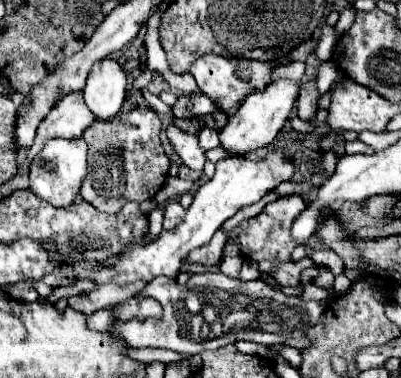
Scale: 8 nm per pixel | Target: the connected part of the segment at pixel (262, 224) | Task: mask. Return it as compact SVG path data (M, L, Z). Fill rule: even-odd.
M294 194L294 196L282 196L274 202L270 202L258 216L246 220L242 226L234 228L228 238L234 238L238 236L238 242L240 242L240 250L242 254L248 258L248 260L254 260L254 262L262 262L262 260L278 260L278 262L286 262L292 254L292 248L294 246L294 240L290 238L290 226L292 226L292 220L306 208L306 202L302 200L302 196Z

